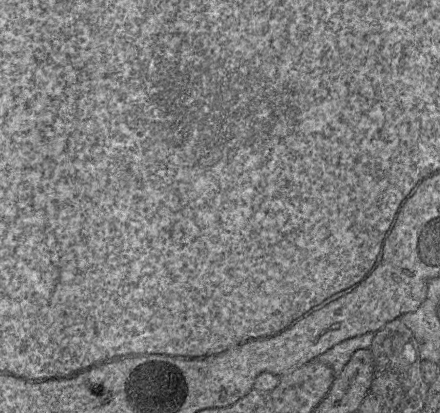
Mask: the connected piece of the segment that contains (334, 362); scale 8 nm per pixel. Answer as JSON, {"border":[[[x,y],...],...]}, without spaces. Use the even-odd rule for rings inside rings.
{"border":[[[366,333],[346,339],[311,361],[316,361],[330,367],[336,378],[343,370],[352,354],[359,349],[369,349],[375,333]]]}

